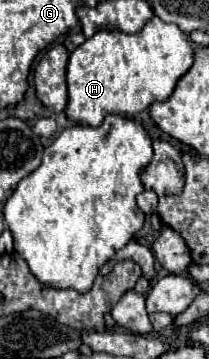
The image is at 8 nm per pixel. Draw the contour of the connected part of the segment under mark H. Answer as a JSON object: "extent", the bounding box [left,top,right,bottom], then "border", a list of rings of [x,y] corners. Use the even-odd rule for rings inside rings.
{"extent":[65,16,193,128],"border":[[[153,16],[145,24],[145,28],[137,34],[125,34],[119,30],[99,30],[93,38],[77,46],[69,56],[69,64],[67,64],[69,100],[67,100],[65,114],[69,120],[75,120],[91,128],[97,128],[99,124],[103,124],[103,118],[107,114],[133,116],[149,108],[153,102],[167,100],[175,90],[177,80],[191,68],[191,64],[193,64],[193,50],[189,46],[187,36],[175,24],[163,22],[157,16]]]}

